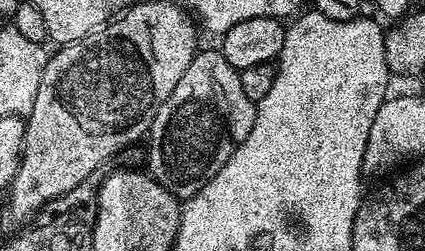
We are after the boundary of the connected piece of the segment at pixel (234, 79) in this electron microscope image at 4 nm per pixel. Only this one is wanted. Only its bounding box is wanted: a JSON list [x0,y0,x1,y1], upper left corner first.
[146,51,256,202]

